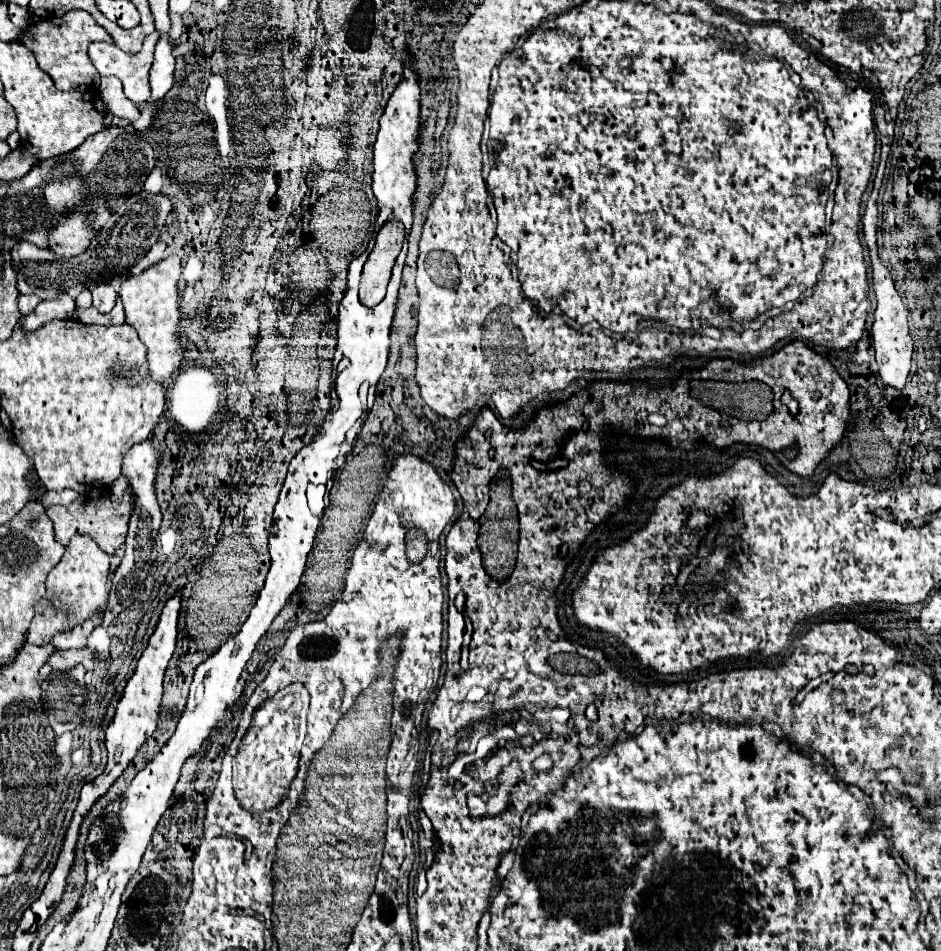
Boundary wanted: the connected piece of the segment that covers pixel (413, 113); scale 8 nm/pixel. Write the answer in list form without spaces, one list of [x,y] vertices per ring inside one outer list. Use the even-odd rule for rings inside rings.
[[[406,68],[404,70],[404,80],[398,84],[398,88],[392,92],[386,110],[380,118],[380,130],[376,136],[376,144],[374,144],[374,182],[372,182],[372,190],[378,202],[378,228],[392,220],[399,218],[404,224],[406,232],[410,232],[410,224],[412,224],[412,194],[416,190],[416,174],[412,168],[412,154],[418,150],[418,108],[420,108],[420,88],[418,88],[418,74],[414,68]]]

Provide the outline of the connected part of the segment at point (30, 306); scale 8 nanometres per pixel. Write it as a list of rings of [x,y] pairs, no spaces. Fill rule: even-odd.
[[[20,296],[20,300],[18,300],[18,308],[20,308],[20,312],[26,316],[26,314],[30,314],[36,306],[40,304],[40,298],[38,296]]]

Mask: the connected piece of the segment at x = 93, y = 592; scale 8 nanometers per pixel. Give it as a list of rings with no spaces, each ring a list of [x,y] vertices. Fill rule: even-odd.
[[[74,536],[66,546],[62,560],[50,570],[46,578],[46,596],[34,604],[34,618],[26,634],[26,642],[34,646],[50,644],[54,634],[70,632],[74,626],[82,624],[94,614],[104,614],[108,602],[108,554],[96,546],[88,536]]]

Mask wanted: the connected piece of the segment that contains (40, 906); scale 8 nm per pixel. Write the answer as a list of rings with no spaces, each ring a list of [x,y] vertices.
[[[33,902],[32,903],[32,910],[36,914],[37,918],[40,920],[37,920],[37,926],[41,926],[50,916],[51,909],[49,907],[54,902]]]

